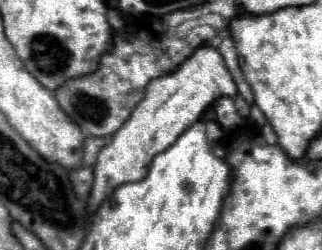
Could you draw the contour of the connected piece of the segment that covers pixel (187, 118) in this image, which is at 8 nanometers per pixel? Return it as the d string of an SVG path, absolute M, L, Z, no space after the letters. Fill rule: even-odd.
M210 43L198 47L172 73L150 81L144 99L138 103L130 119L122 125L122 129L118 129L118 133L114 133L112 141L98 153L92 185L94 197L90 193L90 209L98 209L98 205L114 191L114 187L128 181L140 181L146 175L152 157L168 149L220 97L236 97L236 83L218 47Z

